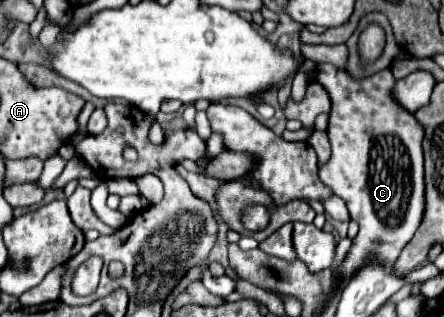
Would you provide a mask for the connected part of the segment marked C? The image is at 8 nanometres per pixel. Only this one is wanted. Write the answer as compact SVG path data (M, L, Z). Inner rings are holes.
M318 64L316 80L328 90L332 98L330 122L328 122L328 138L332 144L332 156L326 164L320 166L320 180L340 198L346 200L348 212L352 220L358 220L360 230L352 240L352 248L348 250L344 262L334 270L334 278L340 282L350 280L362 266L368 262L378 262L386 270L394 274L394 264L402 252L402 248L412 240L424 218L424 156L422 156L422 138L424 126L418 124L414 114L402 108L394 98L394 76L386 68L374 76L368 76L360 82L348 78L348 72L336 68L334 64Z

